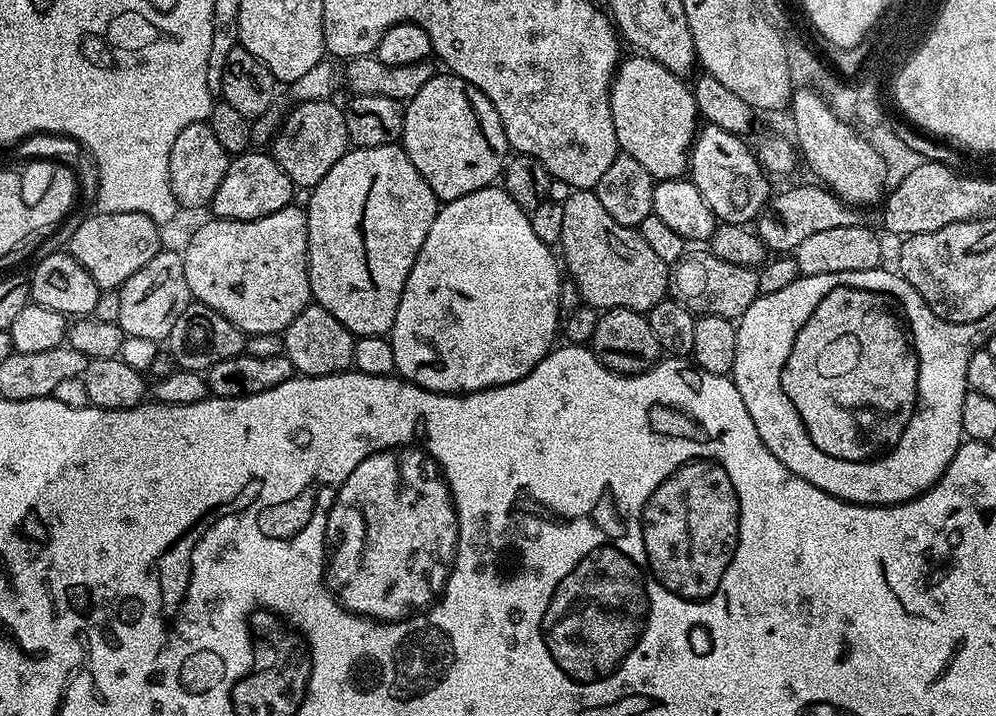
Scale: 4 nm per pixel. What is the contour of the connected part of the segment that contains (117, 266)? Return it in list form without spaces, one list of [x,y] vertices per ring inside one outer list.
[[[96,211],[73,230],[66,248],[101,290],[116,290],[126,282],[126,278],[130,278],[130,274],[138,274],[154,254],[162,251],[162,228],[141,212]]]

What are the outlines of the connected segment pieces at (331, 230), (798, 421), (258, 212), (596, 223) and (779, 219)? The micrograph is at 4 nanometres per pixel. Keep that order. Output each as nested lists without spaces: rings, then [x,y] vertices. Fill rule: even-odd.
[[[399,143],[387,144],[386,146],[374,146],[373,148],[357,148],[344,153],[334,166],[330,166],[326,178],[318,182],[312,189],[308,214],[308,277],[312,287],[312,300],[322,305],[342,326],[351,330],[353,337],[382,336],[392,331],[392,323],[398,314],[398,302],[402,298],[402,290],[406,286],[406,278],[414,266],[414,258],[418,258],[418,250],[422,250],[422,242],[426,242],[426,234],[430,234],[430,226],[434,226],[434,218],[438,211],[438,201],[426,178],[418,174],[414,162],[405,154]]]
[[[887,267],[870,270],[854,270],[853,272],[835,272],[834,274],[799,275],[790,286],[783,286],[776,293],[757,296],[755,302],[738,318],[736,337],[738,346],[734,354],[734,366],[730,373],[731,380],[742,394],[742,402],[746,402],[746,410],[750,410],[750,418],[754,418],[754,430],[758,430],[758,438],[798,478],[818,486],[831,496],[837,496],[851,504],[907,504],[928,491],[942,473],[948,469],[948,463],[954,458],[962,443],[962,402],[968,393],[966,366],[968,356],[976,351],[978,341],[967,324],[949,324],[930,310],[930,306],[910,286],[910,282],[895,271],[887,272]]]
[[[245,150],[229,159],[226,178],[222,178],[222,186],[218,186],[210,205],[213,217],[222,220],[257,220],[291,205],[294,185],[286,170],[282,170],[279,162],[267,151],[252,151]]]
[[[574,190],[563,205],[562,238],[558,248],[562,253],[563,267],[566,269],[567,275],[568,272],[572,275],[569,276],[571,283],[575,284],[581,301],[587,307],[597,310],[629,308],[635,312],[647,314],[659,300],[665,299],[669,295],[670,265],[662,262],[662,258],[658,258],[658,254],[654,254],[654,249],[642,238],[640,231],[614,222],[614,218],[610,218],[610,214],[606,214],[602,202],[598,202],[595,191]]]
[[[804,186],[792,188],[782,193],[777,199],[773,199],[770,208],[774,213],[761,215],[756,222],[756,233],[761,241],[771,250],[784,254],[793,251],[802,240],[810,234],[816,234],[821,230],[834,229],[837,226],[852,226],[861,223],[857,209],[851,205],[844,204],[835,195],[820,186]],[[770,214],[770,215],[769,215]],[[780,226],[782,230],[780,231]]]

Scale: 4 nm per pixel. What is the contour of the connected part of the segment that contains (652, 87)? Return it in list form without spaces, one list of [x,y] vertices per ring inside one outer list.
[[[632,54],[632,56],[623,61],[619,65],[618,71],[612,81],[612,117],[614,118],[614,130],[618,134],[618,142],[620,143],[620,151],[623,155],[629,156],[637,160],[643,168],[652,175],[653,180],[659,182],[661,180],[678,180],[681,179],[689,171],[690,153],[694,147],[694,141],[698,136],[698,109],[696,107],[696,94],[691,87],[684,85],[685,81],[679,76],[675,76],[670,70],[666,70],[666,66],[662,66],[658,61],[652,60],[649,56],[643,54]]]

